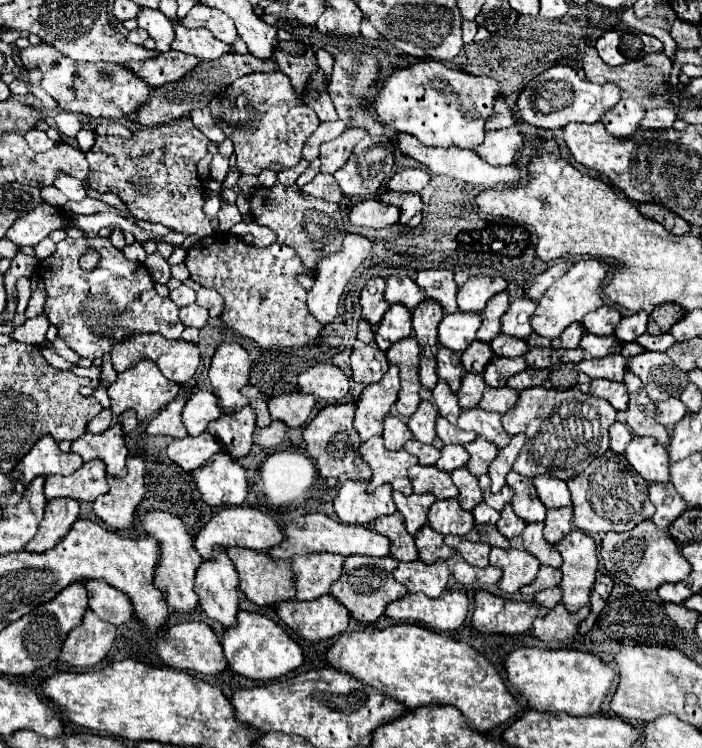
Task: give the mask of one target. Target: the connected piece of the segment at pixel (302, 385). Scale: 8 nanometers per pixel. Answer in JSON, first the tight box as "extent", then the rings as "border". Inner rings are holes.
{"extent":[298,364,348,402],"border":[[[316,364],[302,372],[298,378],[298,392],[312,394],[326,402],[342,400],[348,390],[348,378],[338,366],[332,364]]]}

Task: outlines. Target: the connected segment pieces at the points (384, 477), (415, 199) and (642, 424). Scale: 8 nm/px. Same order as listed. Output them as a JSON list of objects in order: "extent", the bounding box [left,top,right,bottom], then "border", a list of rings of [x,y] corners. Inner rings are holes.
[{"extent":[358,436,418,496],"border":[[[374,436],[360,444],[358,448],[362,460],[372,470],[372,480],[368,484],[368,492],[374,492],[382,484],[390,484],[392,490],[402,492],[404,496],[412,494],[412,484],[408,480],[408,468],[414,466],[418,460],[416,456],[408,454],[406,450],[390,452],[384,448],[384,440],[380,436]]]},{"extent":[378,192,422,228],"border":[[[384,192],[382,196],[378,196],[380,202],[384,204],[392,204],[400,208],[400,224],[408,226],[408,228],[416,228],[420,224],[422,218],[422,200],[420,196],[408,196],[408,194],[400,194],[400,192]]]},{"extent":[624,368,670,448],"border":[[[626,368],[626,372],[624,372],[624,384],[630,394],[630,402],[628,402],[628,410],[626,410],[626,426],[630,428],[630,432],[636,436],[656,438],[656,440],[660,440],[660,444],[664,448],[668,448],[670,434],[656,420],[656,404],[648,398],[644,384],[630,368]]]}]

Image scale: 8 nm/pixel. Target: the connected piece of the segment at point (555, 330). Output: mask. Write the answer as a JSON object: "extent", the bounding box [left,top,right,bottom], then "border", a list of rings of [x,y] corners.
{"extent":[530,258,610,338],"border":[[[586,258],[576,262],[560,280],[556,280],[540,298],[540,302],[536,304],[536,310],[532,314],[530,326],[536,334],[544,336],[544,338],[558,338],[572,322],[580,322],[588,312],[600,308],[602,302],[602,280],[606,276],[606,272],[610,270],[608,264],[602,264],[596,258]]]}

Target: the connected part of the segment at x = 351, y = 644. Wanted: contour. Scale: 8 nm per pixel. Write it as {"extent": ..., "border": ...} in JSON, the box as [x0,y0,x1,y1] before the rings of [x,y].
{"extent":[328,624,518,732],"border":[[[396,624],[384,630],[344,632],[328,650],[330,666],[372,684],[408,708],[430,704],[456,706],[478,732],[492,732],[518,712],[518,702],[508,692],[494,664],[466,642],[454,640],[420,624]]]}

